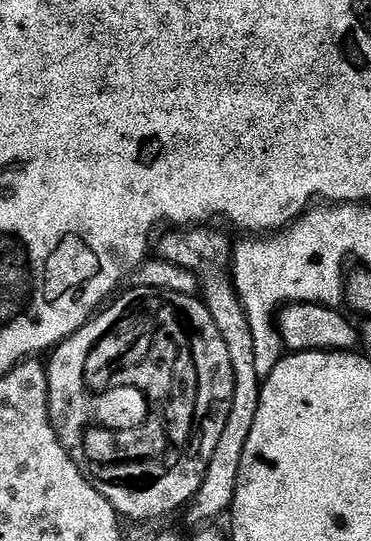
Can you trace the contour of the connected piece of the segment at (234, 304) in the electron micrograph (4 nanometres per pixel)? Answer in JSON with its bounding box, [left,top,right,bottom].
[159,228,262,524]

